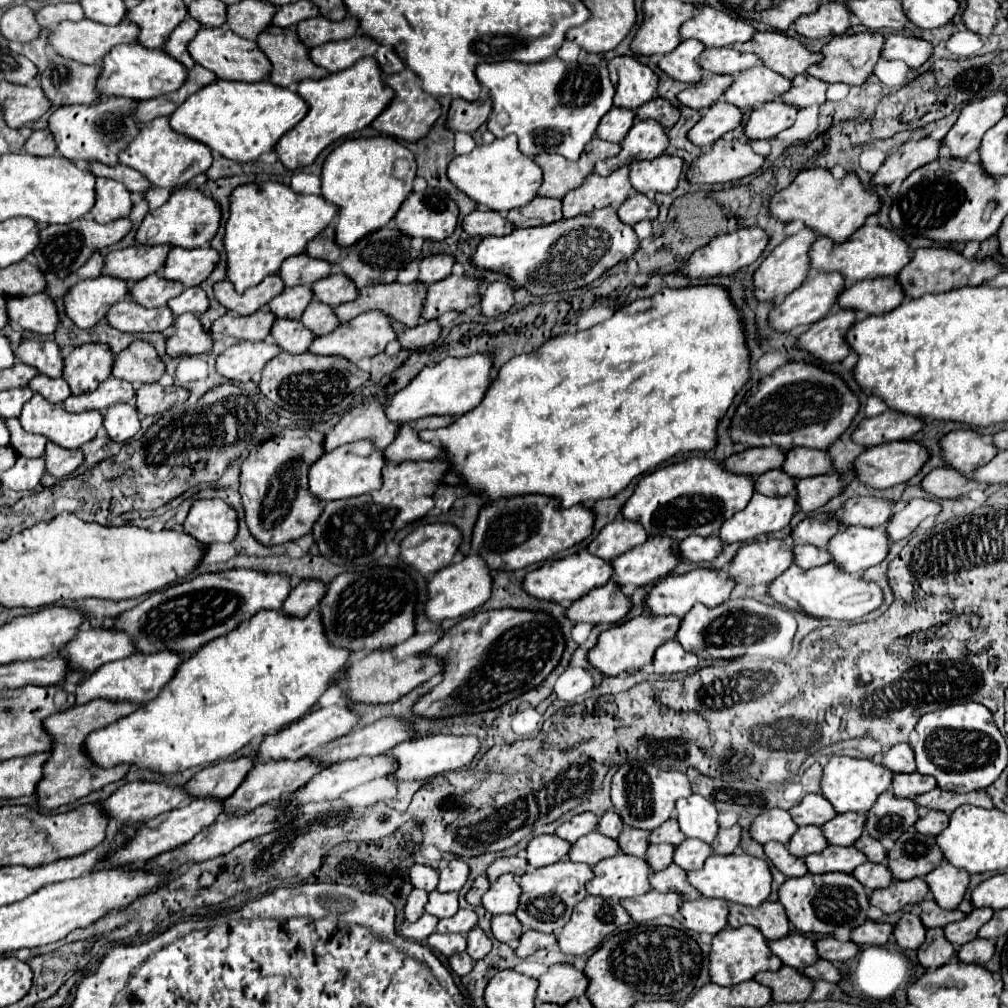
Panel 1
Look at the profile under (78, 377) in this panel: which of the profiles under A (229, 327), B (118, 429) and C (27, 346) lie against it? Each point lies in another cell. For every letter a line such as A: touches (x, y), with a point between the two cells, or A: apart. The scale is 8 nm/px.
A: apart
B: apart
C: touches (63, 367)

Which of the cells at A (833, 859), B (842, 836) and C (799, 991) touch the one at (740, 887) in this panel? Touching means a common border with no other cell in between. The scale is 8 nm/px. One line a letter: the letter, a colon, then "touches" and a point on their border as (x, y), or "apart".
A: apart
B: apart
C: apart

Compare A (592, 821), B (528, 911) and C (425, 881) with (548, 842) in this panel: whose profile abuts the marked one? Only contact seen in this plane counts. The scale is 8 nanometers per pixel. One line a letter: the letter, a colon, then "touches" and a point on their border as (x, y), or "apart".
A: touches (563, 838)
B: touches (552, 863)
C: apart

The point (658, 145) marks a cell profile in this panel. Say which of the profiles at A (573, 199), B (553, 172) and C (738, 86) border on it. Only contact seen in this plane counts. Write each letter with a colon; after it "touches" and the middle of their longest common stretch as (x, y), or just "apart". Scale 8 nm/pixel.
A: touches (612, 172)
B: touches (607, 157)
C: apart

